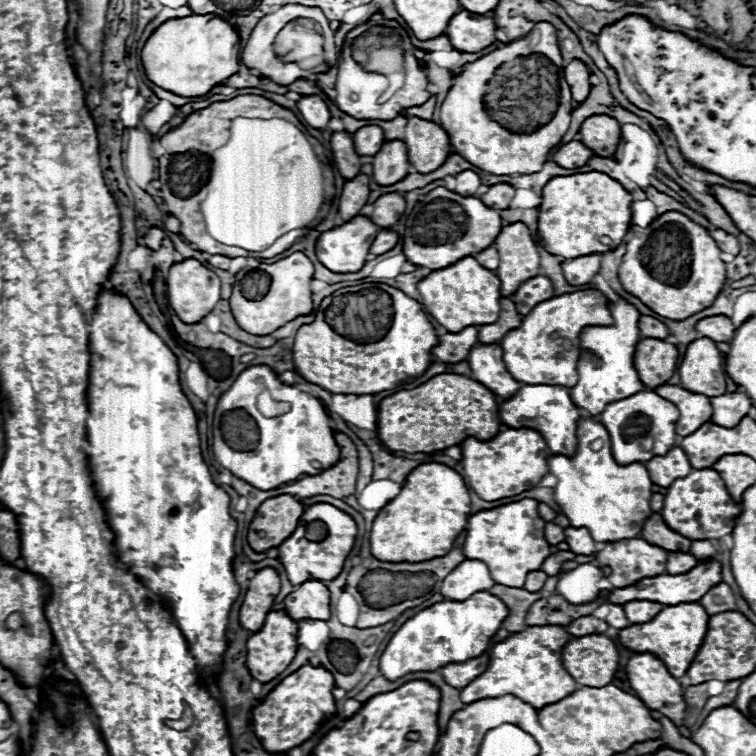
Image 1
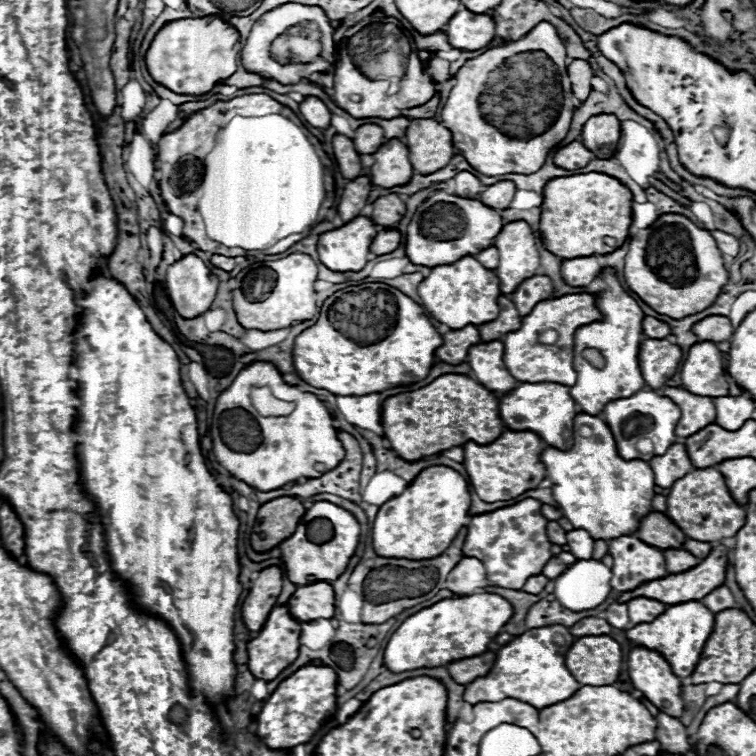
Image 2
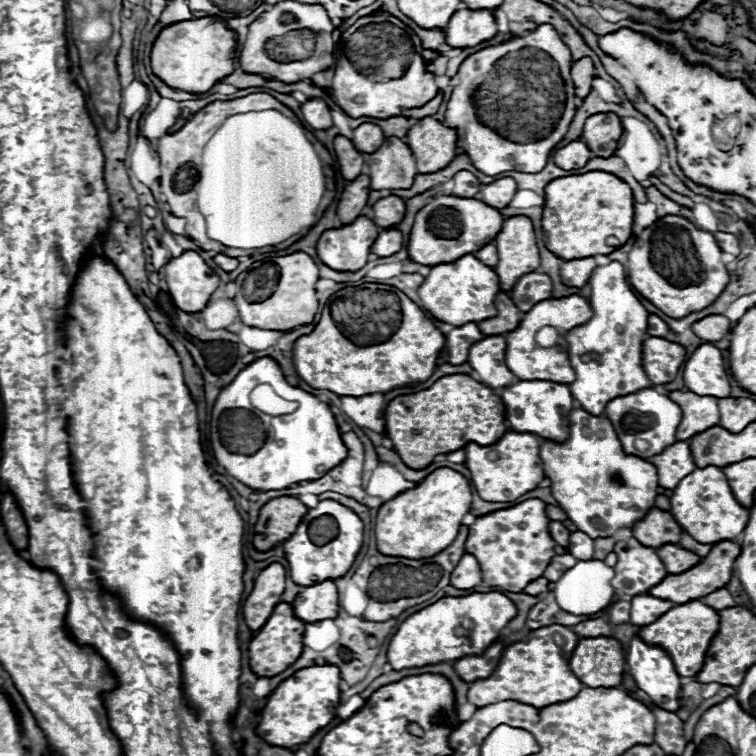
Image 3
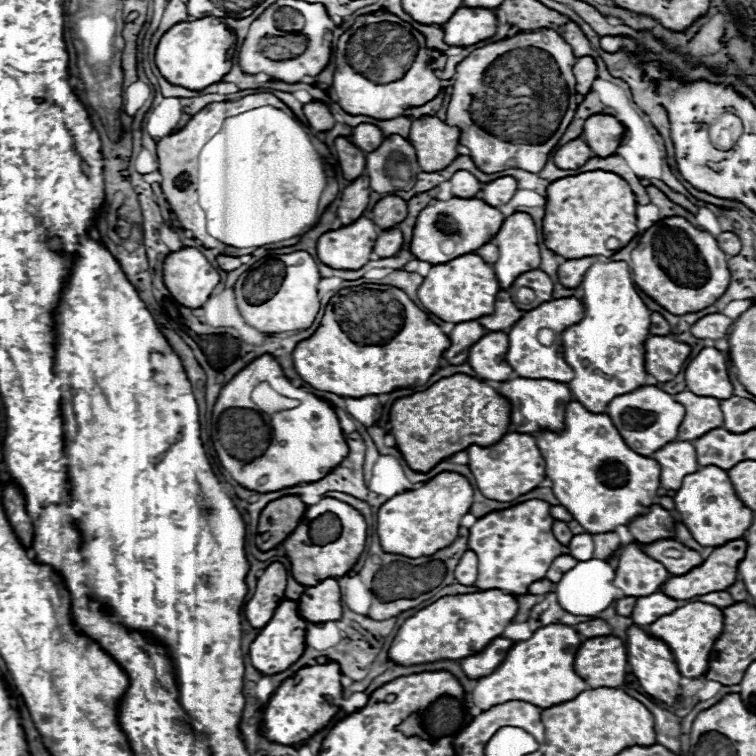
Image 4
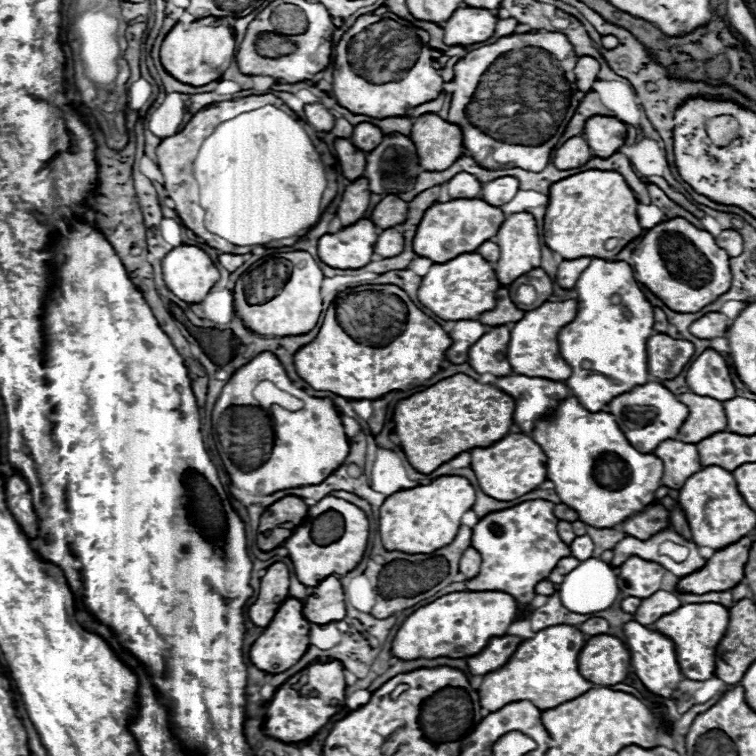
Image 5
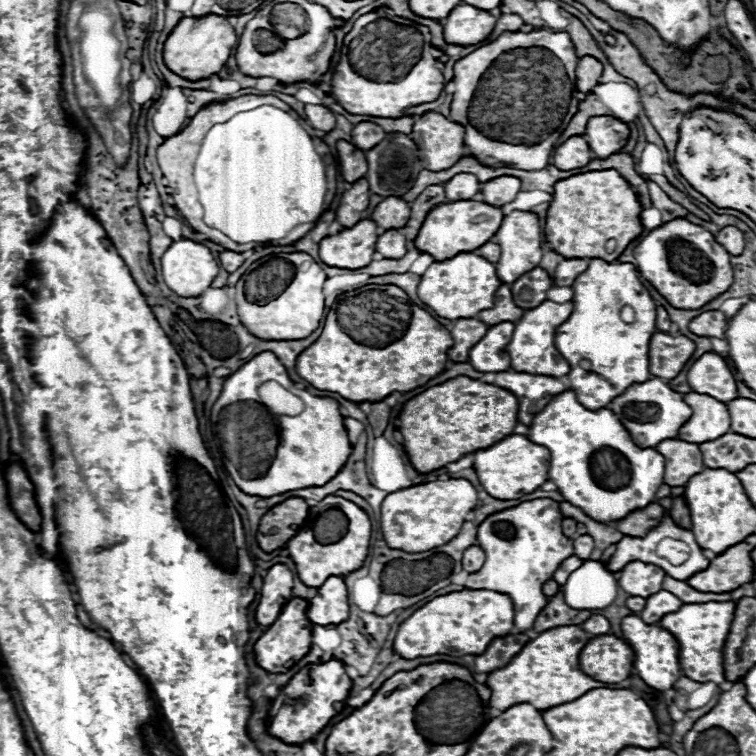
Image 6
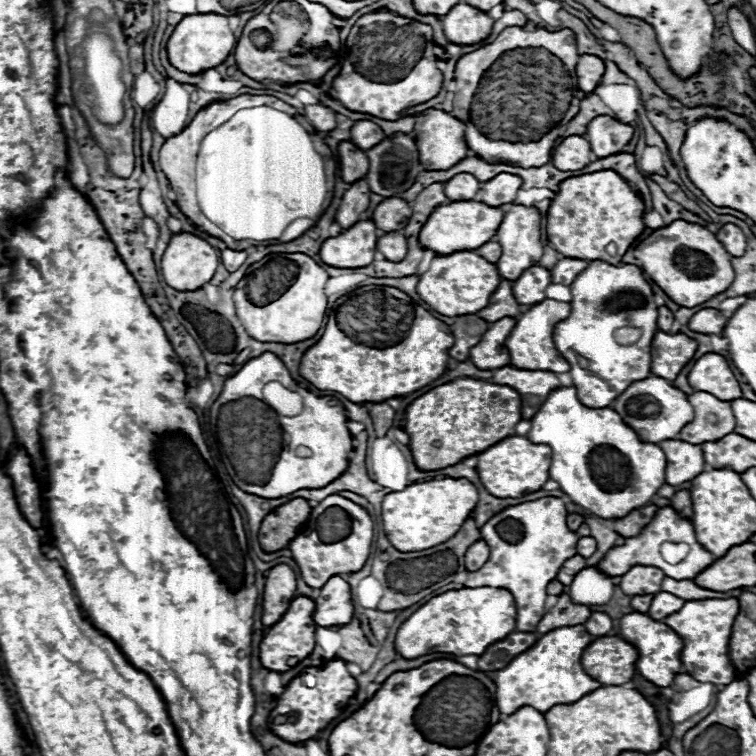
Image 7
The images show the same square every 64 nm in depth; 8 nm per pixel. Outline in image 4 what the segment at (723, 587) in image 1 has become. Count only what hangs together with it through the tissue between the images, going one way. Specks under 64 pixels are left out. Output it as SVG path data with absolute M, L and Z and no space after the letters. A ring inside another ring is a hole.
M722 590L722 592L710 592L710 594L704 594L704 596L700 596L700 598L692 598L692 600L694 600L694 602L698 600L698 602L714 604L714 606L718 606L718 608L726 608L726 606L732 606L732 604L734 604L732 596L730 596L726 590Z

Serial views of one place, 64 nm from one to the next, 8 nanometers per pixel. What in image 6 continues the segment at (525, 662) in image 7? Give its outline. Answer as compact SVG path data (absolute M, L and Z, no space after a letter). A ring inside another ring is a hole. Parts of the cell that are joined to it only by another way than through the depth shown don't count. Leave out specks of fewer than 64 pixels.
M558 626L540 632L510 660L510 664L488 674L486 684L492 690L490 706L504 712L508 706L532 702L532 706L538 710L548 710L552 706L572 702L592 688L600 688L600 682L592 680L580 670L580 652L590 642L590 638L592 636L580 626Z

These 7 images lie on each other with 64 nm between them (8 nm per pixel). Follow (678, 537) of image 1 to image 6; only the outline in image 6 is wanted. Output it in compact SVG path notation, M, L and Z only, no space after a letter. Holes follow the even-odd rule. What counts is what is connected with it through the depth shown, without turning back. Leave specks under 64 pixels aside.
M648 504L646 508L634 510L626 518L616 522L616 530L620 530L624 536L636 536L642 538L650 528L658 526L660 518L664 516L664 508L660 504Z

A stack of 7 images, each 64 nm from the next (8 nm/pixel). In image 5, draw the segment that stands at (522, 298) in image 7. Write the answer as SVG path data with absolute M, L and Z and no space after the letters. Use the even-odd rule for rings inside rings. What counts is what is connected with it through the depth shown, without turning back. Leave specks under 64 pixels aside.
M534 268L534 270L522 274L518 280L514 280L514 282L508 286L508 290L510 290L510 296L514 298L514 302L516 302L516 306L518 306L520 310L534 310L534 308L538 308L540 304L544 304L544 302L550 298L550 294L552 294L552 280L550 280L550 276L548 276L542 268ZM522 284L534 286L534 290L536 290L536 294L538 294L536 302L530 304L530 306L520 304L520 302L516 300L516 290L518 290L518 286L522 286Z

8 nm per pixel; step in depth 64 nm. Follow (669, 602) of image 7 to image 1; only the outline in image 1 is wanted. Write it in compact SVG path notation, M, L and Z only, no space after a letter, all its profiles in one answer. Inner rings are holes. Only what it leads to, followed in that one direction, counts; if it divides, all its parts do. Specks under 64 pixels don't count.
M632 600L624 604L624 612L630 622L650 622L662 608L662 604L650 600Z

